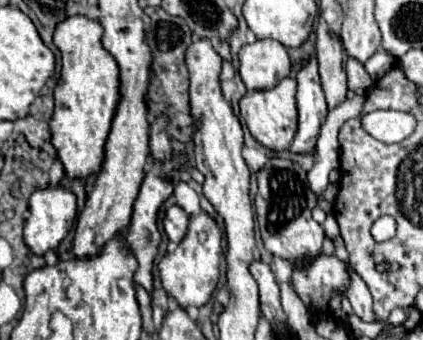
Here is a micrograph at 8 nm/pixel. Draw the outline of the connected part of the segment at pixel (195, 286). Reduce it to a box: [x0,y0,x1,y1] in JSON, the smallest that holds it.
[159,210,223,306]

